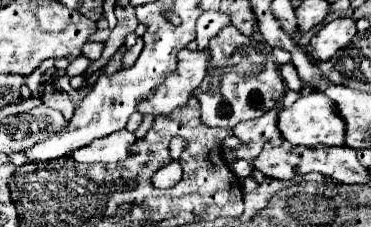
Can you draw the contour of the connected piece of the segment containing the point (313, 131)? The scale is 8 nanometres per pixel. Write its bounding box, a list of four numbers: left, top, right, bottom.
[279,91,345,147]

